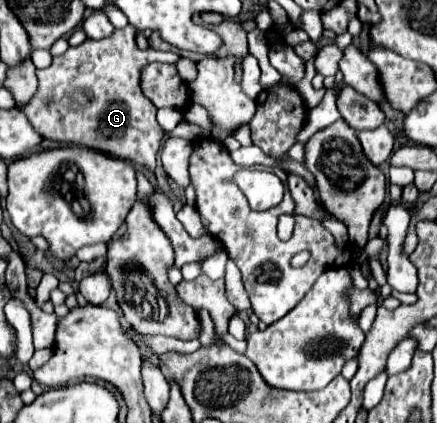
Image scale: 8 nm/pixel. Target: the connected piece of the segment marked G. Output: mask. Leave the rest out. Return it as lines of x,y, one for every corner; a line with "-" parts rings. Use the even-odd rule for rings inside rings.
127,25
123,29
115,29
109,37
105,39
87,39
85,43
77,47
69,47
63,55
55,57
51,67
47,69
37,69
37,79
39,79
39,89
37,93
29,99
25,105
17,105
33,125
33,129
51,141
57,143
71,143
71,145
85,145
93,147
101,153
111,153
111,157
119,159
129,159
141,167
145,167
149,173
155,171
155,153
161,147
163,141
163,131
155,121
157,107
149,103
149,99
143,95
139,87
139,71
145,67
145,63
175,64
179,55
171,51
160,51
147,49
141,51
135,43
137,29
133,25

